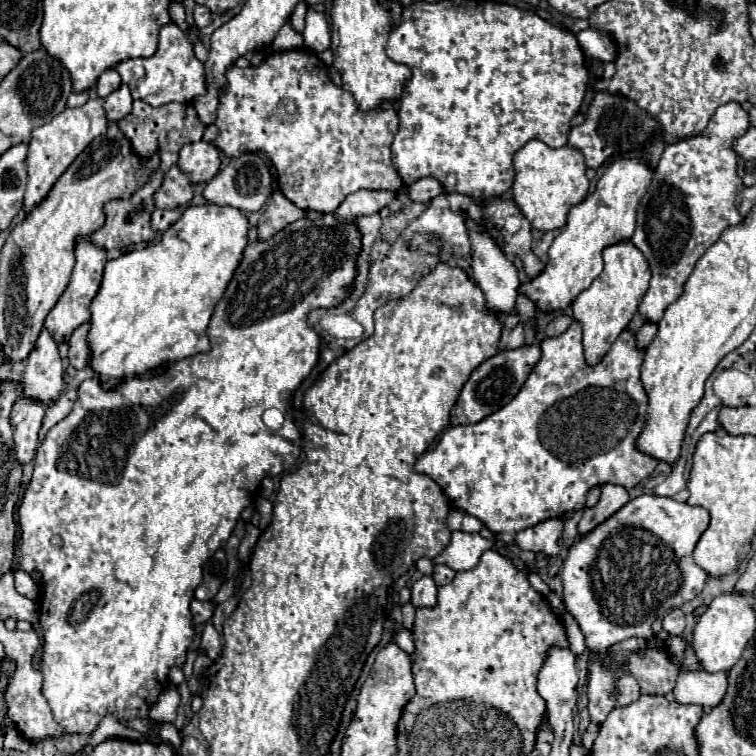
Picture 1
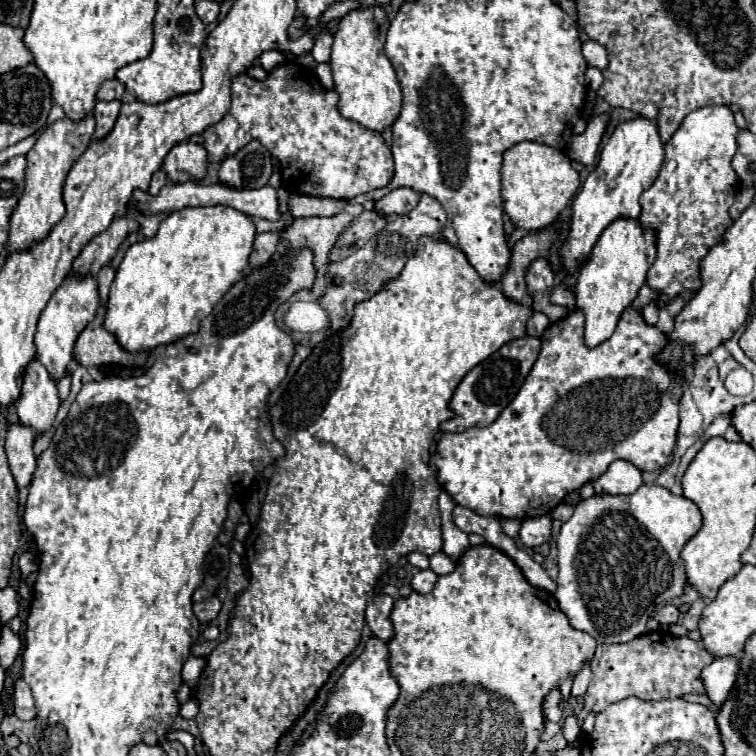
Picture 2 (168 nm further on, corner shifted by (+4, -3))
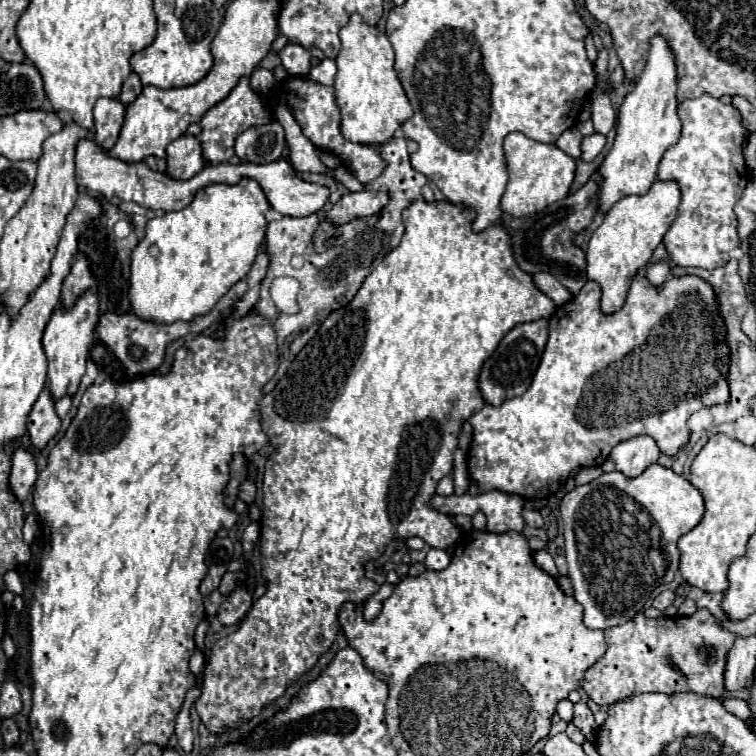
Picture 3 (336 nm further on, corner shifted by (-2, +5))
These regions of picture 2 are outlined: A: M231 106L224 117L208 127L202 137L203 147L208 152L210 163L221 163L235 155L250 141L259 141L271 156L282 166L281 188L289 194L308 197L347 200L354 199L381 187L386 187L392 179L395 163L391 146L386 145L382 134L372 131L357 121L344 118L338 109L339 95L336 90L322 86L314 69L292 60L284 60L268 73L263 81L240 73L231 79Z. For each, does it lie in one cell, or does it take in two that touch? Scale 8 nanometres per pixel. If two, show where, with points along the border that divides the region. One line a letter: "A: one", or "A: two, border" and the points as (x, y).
A: one

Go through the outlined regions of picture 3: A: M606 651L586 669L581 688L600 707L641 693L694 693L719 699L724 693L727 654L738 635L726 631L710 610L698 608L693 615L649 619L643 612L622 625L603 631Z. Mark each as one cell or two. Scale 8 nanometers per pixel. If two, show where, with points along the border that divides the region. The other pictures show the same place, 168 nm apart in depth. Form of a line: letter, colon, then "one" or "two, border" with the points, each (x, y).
A: one

